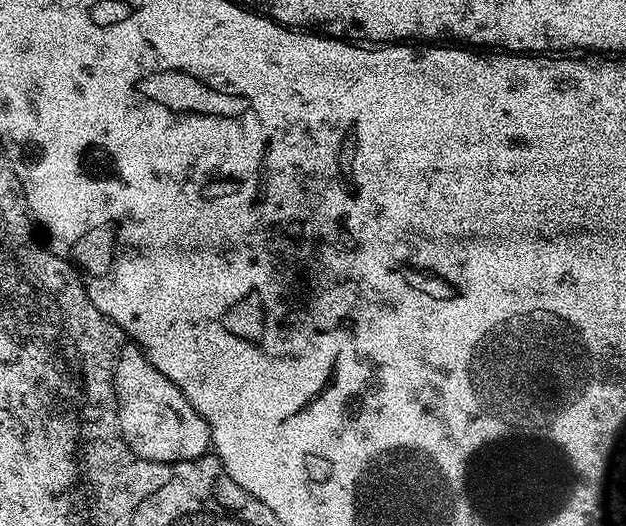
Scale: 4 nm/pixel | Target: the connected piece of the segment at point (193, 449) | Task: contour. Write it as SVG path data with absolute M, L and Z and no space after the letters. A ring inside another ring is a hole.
M124 346L115 361L114 406L123 440L141 457L172 465L208 454L211 431L207 422L185 401L181 389L157 373L155 366L134 346Z

